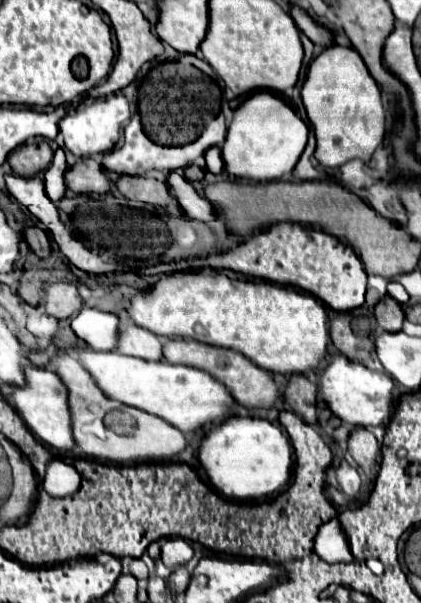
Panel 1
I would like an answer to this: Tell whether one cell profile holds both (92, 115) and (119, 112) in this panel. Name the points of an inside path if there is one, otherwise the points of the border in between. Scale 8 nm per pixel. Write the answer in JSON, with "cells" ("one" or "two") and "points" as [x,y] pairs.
{"cells":"one","points":[[106,116]]}

